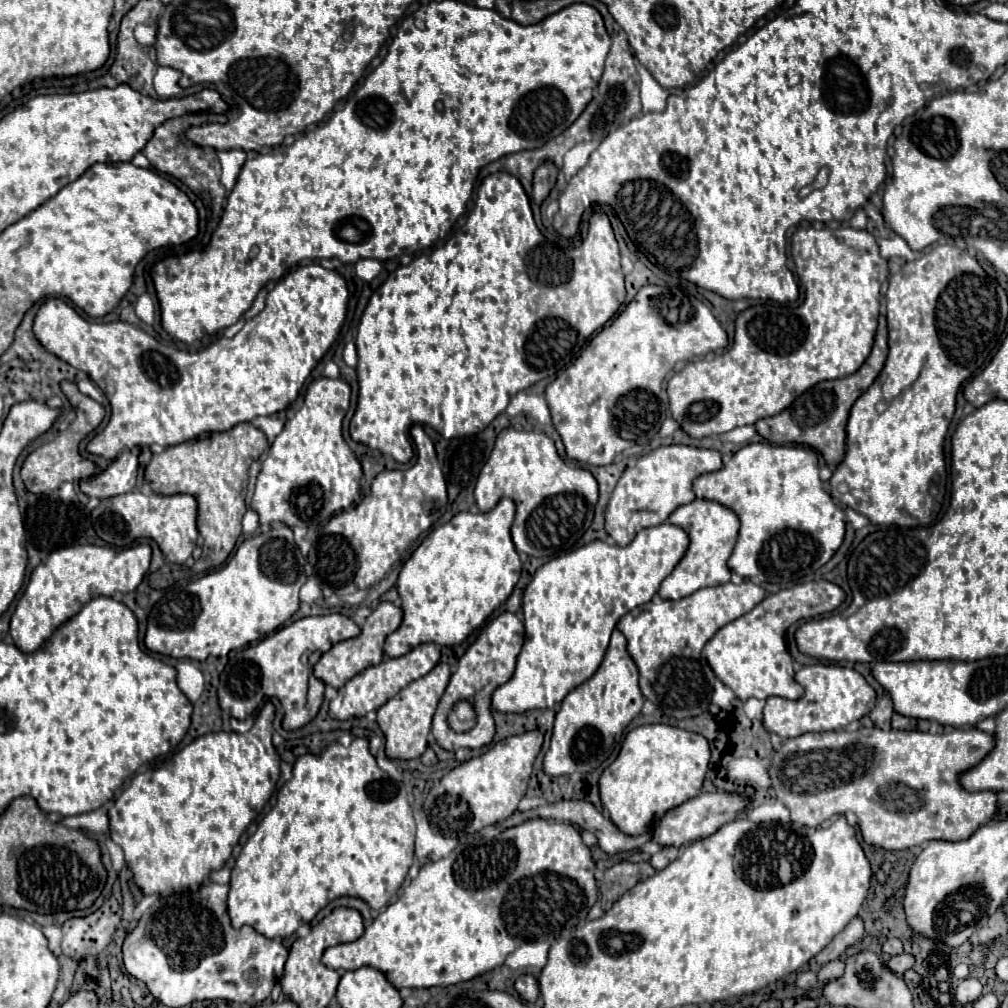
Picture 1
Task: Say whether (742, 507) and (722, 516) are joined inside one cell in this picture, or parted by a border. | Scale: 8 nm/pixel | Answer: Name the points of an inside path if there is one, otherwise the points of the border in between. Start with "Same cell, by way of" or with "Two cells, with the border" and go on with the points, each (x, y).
Two cells, with the border (699, 499), (717, 501), (717, 503), (729, 507), (739, 518), (740, 529), (737, 542), (728, 560), (729, 569), (734, 576)

